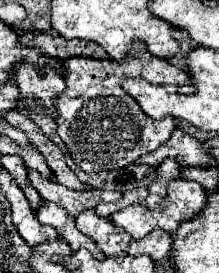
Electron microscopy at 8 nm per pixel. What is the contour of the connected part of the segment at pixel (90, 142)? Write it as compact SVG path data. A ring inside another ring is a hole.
M140 41L132 43L128 53L124 55L124 61L72 57L62 63L62 69L66 89L54 101L54 121L58 125L60 139L70 151L70 157L86 173L122 169L134 163L140 155L158 149L162 143L168 141L168 135L172 135L172 131L176 129L176 121L170 117L164 117L160 121L148 117L138 107L136 99L128 97L120 89L122 79L142 77L156 85L174 83L178 85L180 93L196 91L196 87L190 85L190 77L184 71L170 65L166 59L158 59L152 53L146 53Z

